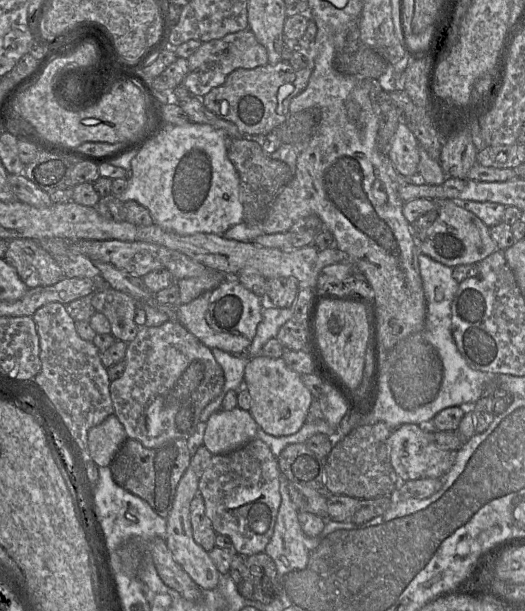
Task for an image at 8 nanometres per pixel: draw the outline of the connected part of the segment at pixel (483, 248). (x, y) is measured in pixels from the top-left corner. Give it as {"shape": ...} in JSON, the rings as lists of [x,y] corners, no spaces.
{"shape":[[[447,199],[438,202],[438,216],[433,225],[426,233],[426,237],[419,242],[420,252],[428,255],[435,261],[454,268],[458,265],[466,265],[479,263],[490,254],[498,250],[497,243],[490,235],[490,227],[488,227],[475,214],[461,207],[456,201]]]}

